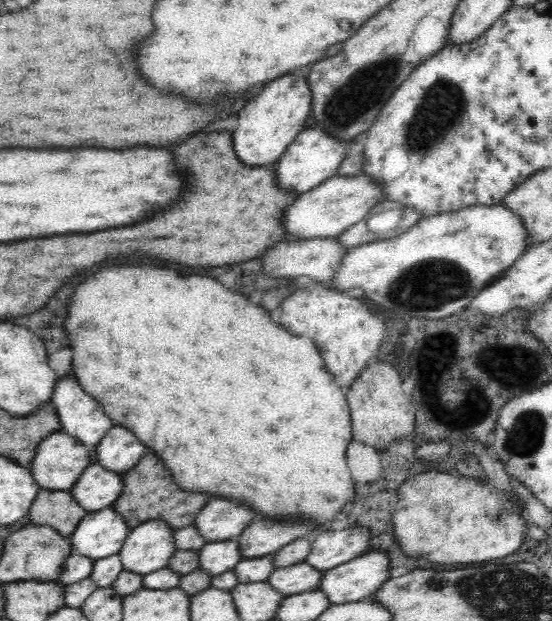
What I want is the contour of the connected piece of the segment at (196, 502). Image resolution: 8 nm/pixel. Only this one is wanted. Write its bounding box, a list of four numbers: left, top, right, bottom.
[113,455,209,530]

